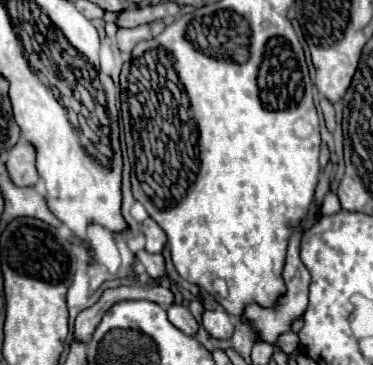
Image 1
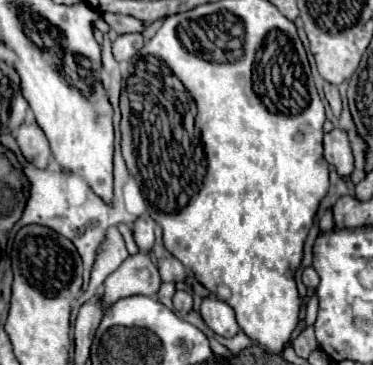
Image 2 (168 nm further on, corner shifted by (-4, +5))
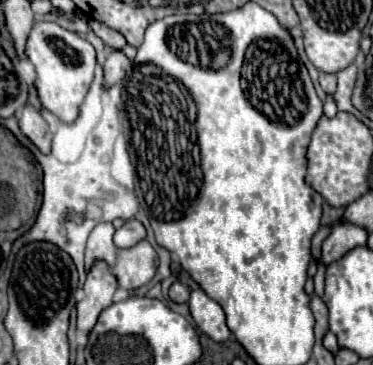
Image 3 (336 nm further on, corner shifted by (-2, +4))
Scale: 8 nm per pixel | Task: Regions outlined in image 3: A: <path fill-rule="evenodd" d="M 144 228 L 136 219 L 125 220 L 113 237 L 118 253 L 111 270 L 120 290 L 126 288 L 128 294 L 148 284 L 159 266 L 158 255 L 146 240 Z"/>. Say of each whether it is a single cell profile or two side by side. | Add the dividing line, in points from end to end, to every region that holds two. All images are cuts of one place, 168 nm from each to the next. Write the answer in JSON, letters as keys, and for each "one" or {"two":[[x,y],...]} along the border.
{"A":{"two":[[145,238],[143,237],[130,247],[118,250]]}}

